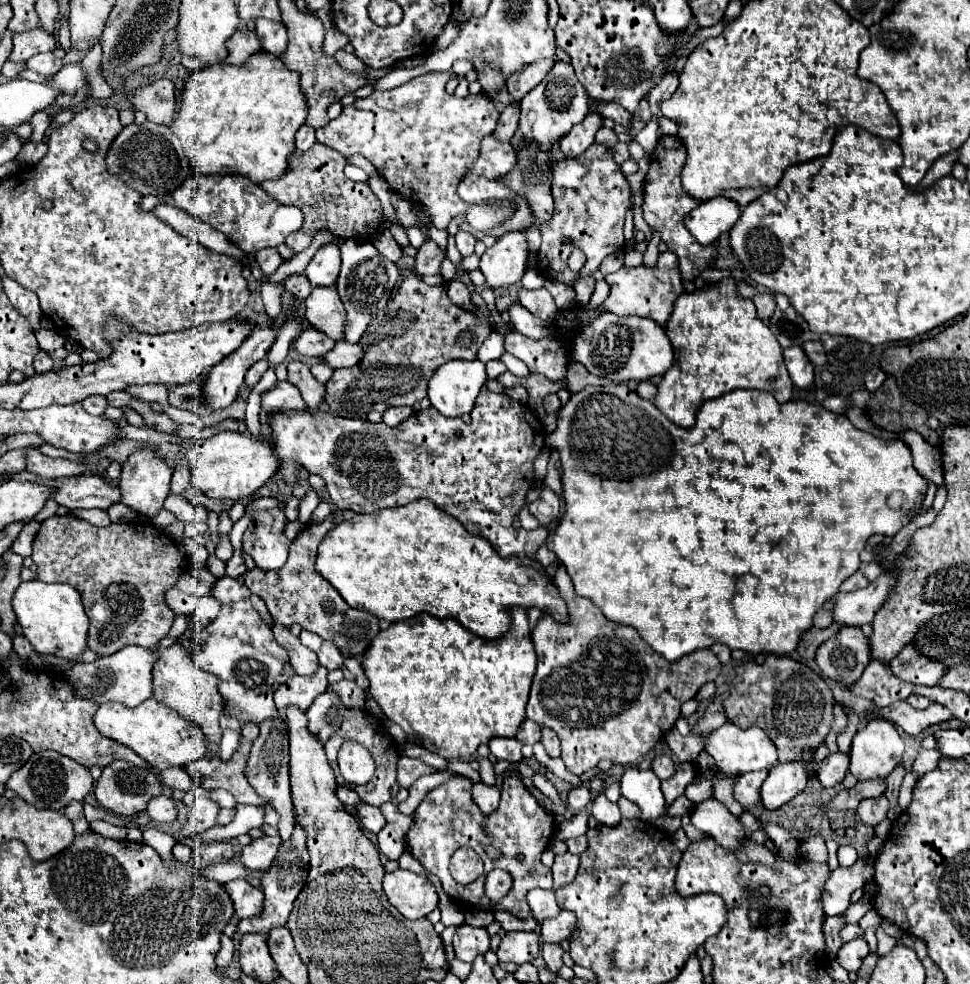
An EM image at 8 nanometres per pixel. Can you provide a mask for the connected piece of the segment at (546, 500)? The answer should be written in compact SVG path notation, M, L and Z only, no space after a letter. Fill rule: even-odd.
M545 485L545 487L541 489L541 497L529 505L529 511L531 511L531 515L537 517L537 521L539 521L541 525L547 527L551 521L557 519L557 515L559 515L559 505L561 505L561 501L559 501L557 493Z

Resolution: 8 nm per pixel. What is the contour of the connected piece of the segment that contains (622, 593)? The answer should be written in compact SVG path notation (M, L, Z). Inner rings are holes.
M587 385L557 413L557 429L547 437L547 443L559 451L561 457L561 487L565 501L565 515L555 529L549 531L547 549L553 551L561 565L565 565L575 593L591 599L609 621L631 625L667 661L677 661L687 653L707 649L723 643L729 649L743 649L747 653L775 653L785 655L795 651L799 637L811 627L811 617L831 599L839 585L859 569L859 553L871 535L895 535L921 509L927 493L927 481L913 469L913 457L903 441L885 441L867 431L857 429L845 415L831 413L821 405L807 401L777 403L767 391L733 389L717 399L705 401L693 429L681 429L647 399L641 399L627 385ZM787 539L789 551L781 551L779 543Z

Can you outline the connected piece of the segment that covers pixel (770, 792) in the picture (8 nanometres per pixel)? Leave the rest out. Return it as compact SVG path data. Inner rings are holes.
M805 753L799 763L777 763L771 771L767 781L763 783L763 807L773 811L791 801L799 795L807 785L805 765L811 761L811 753Z

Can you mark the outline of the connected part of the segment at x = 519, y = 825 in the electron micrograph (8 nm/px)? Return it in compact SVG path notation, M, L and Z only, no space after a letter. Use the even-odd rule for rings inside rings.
M455 775L449 781L445 781L443 785L435 787L431 793L427 793L423 803L415 809L413 825L411 825L409 833L405 835L407 851L429 873L437 875L443 883L443 891L449 897L453 897L455 901L459 901L463 907L507 911L507 913L515 915L517 919L525 921L531 915L525 895L535 887L543 887L543 889L553 887L551 869L541 863L541 853L545 851L547 843L553 837L553 815L547 813L535 801L535 797L527 791L527 787L517 777L507 777L503 781L501 805L489 815L481 813L479 805L473 801L471 789L473 789L473 781L469 777ZM487 845L493 845L495 849L499 849L503 853L503 857L499 861L491 861L485 855ZM459 847L471 847L477 855L485 857L485 875L495 867L505 869L513 875L513 887L499 903L491 903L485 897L485 891L483 891L485 875L481 875L477 881L473 881L469 885L459 885L453 881L453 877L449 875L449 859ZM519 855L523 855L523 861L519 861Z

